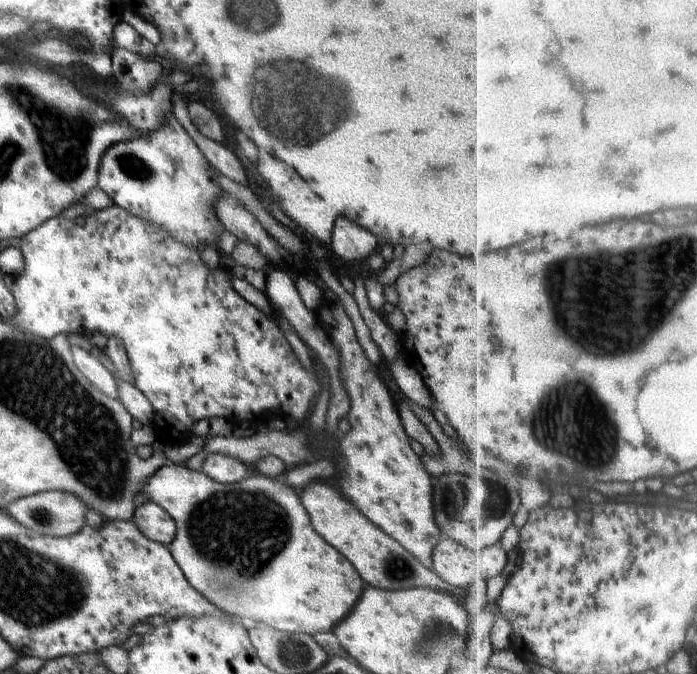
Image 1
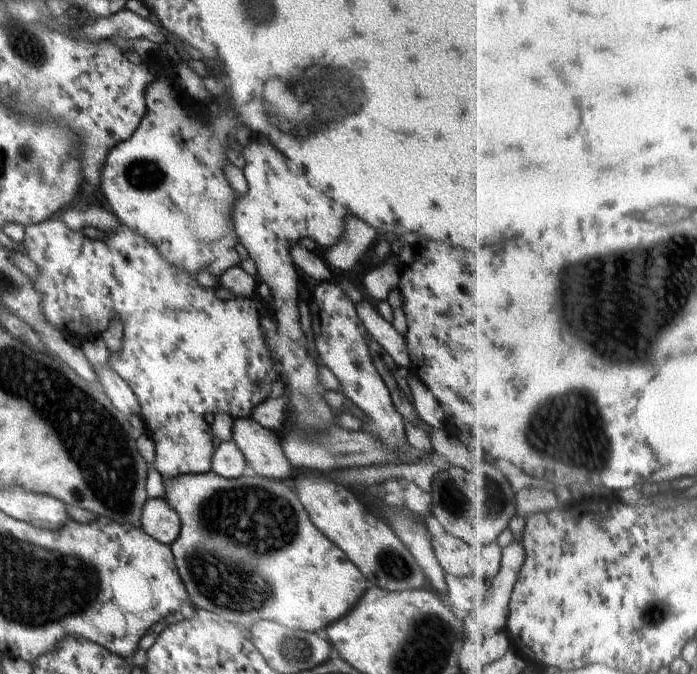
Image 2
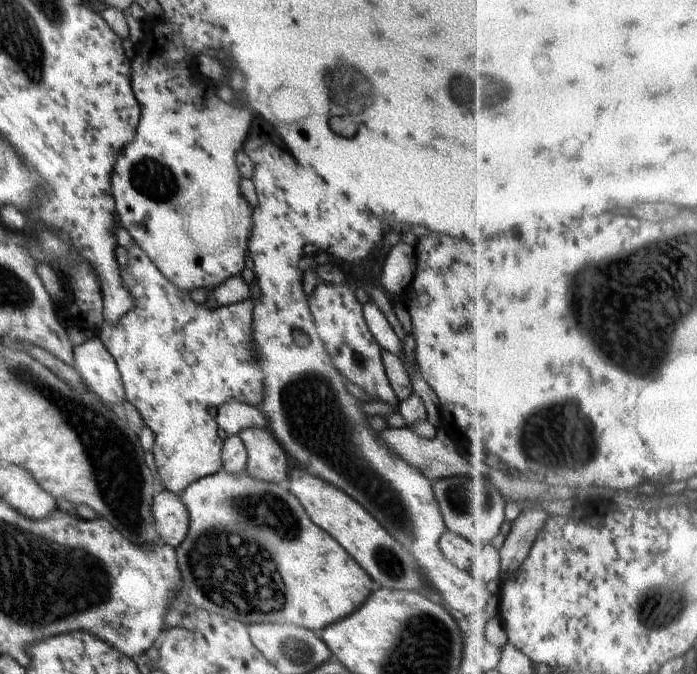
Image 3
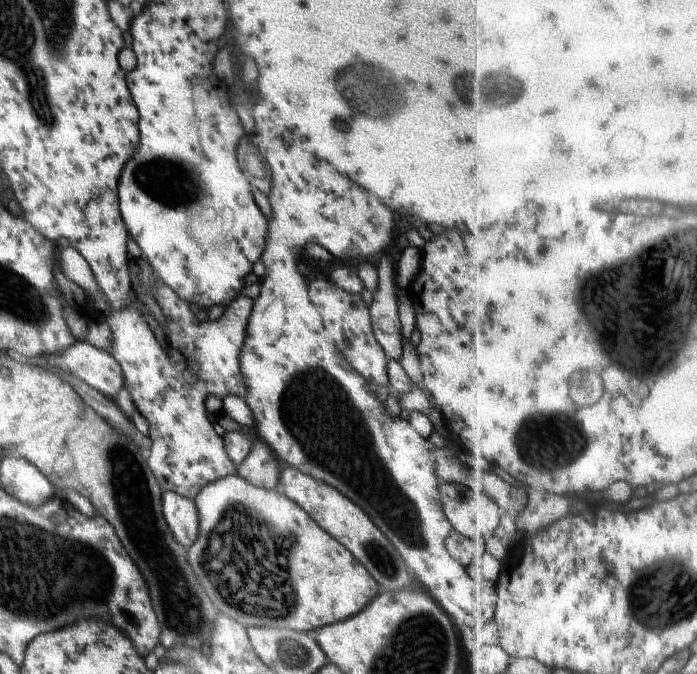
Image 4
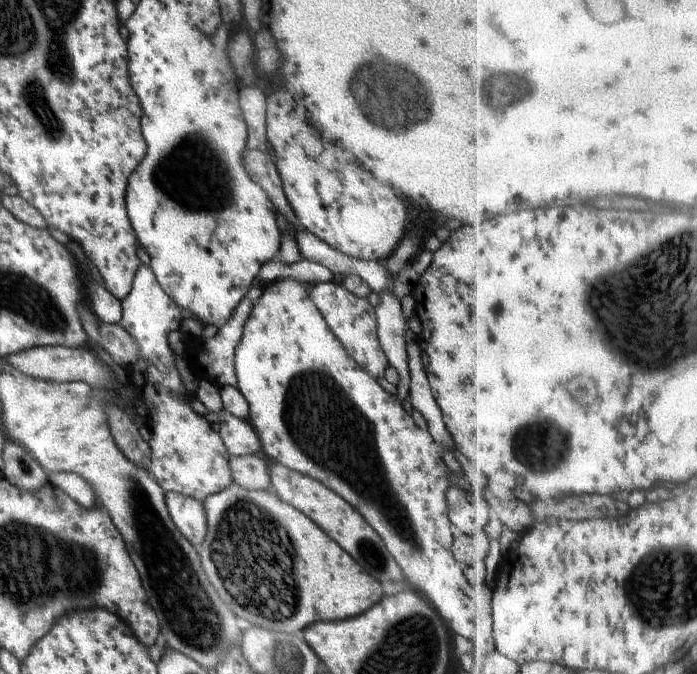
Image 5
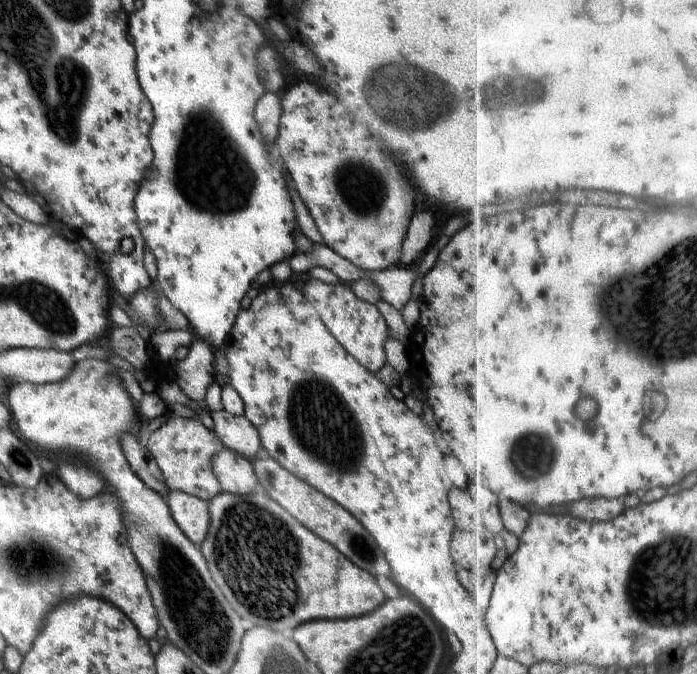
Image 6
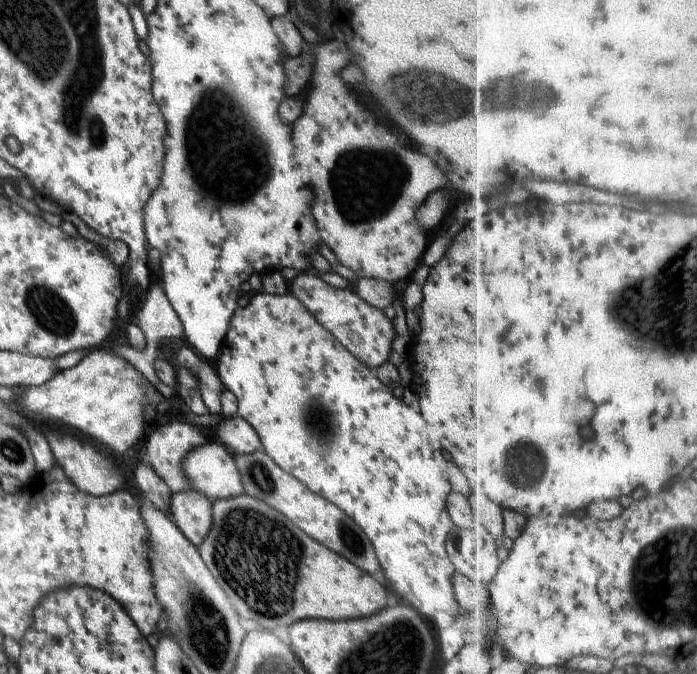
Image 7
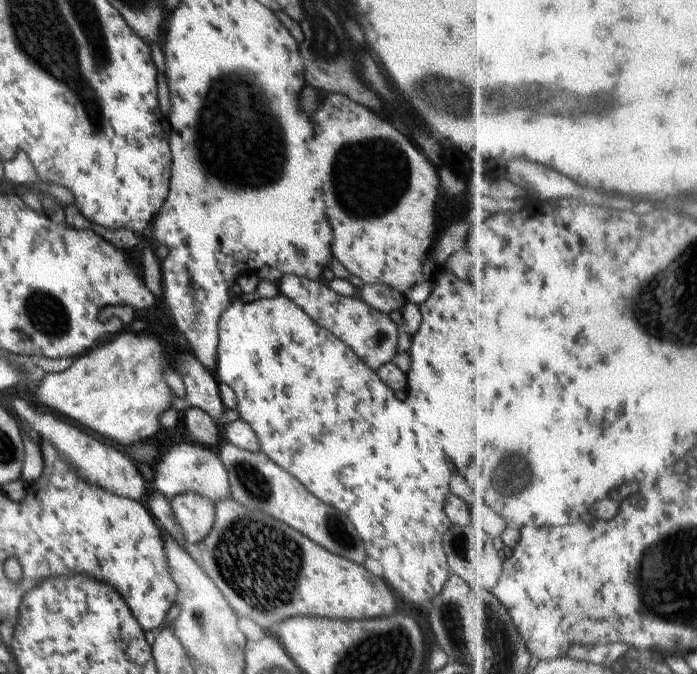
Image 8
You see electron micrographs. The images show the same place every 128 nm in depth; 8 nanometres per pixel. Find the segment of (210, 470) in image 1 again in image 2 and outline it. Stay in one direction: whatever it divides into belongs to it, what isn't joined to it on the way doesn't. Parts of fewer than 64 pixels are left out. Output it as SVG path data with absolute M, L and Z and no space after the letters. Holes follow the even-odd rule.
M234 440L222 441L212 456L212 472L228 479L242 477L246 468L246 458Z

